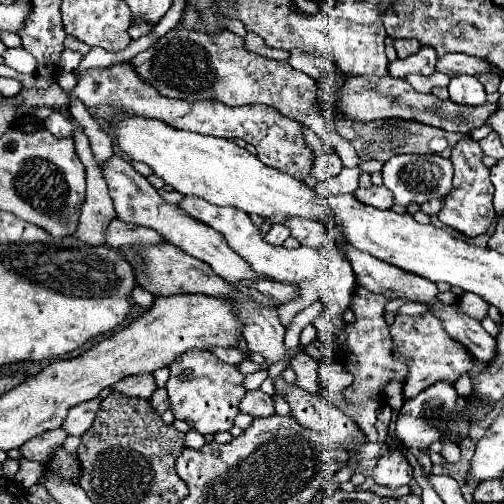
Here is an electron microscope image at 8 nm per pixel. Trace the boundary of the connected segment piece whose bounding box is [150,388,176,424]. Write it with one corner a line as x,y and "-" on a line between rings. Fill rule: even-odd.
158,388
158,390
152,394
150,402
152,402
152,406
160,412
160,416
162,416
162,420
164,420
166,424
172,424
172,422
176,420
174,414
172,414
172,410
170,410
170,400
168,400
168,394
166,394
166,388

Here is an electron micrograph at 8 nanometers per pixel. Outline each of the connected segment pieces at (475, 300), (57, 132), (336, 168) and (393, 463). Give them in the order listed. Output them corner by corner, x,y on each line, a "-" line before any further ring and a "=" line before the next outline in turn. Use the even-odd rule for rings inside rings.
470,292
464,294
462,298
458,298
458,304
460,304
462,312
468,312
470,316
476,316
478,320
482,320
488,314
488,304
484,300
480,300
478,296
472,296
=
50,114
48,120
44,120
44,128
58,138
72,138
74,136
74,124
62,114
=
324,152
314,158
312,176
316,176
320,182
334,178
342,171
343,165
336,152
=
388,450
386,454
380,456
374,472
372,472
372,480
380,486
386,486
390,490
396,490
400,486
410,484
412,480
412,468
406,462
406,458
396,452
396,450

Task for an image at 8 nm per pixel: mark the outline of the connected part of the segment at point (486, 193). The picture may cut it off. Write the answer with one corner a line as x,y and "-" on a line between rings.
462,138
452,148
450,160
454,166
454,178
452,178
452,190
444,196
442,210
438,212
438,220
458,232
462,232
468,238
476,238
484,234
490,224
496,218
496,212
492,208
492,182
490,182
490,168
482,164
482,148
472,138

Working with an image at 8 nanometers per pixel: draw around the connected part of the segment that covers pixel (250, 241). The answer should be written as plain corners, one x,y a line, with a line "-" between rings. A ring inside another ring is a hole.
186,196
182,202
180,202
180,208
184,212
188,212
192,218
196,220
202,220
204,224
212,226
214,230
222,232
228,240
228,246
238,252
250,266
254,272
260,272
260,274
266,274
274,280
280,280
280,282
310,282
314,276
318,276
322,270
324,270
324,256
314,250
314,248
308,248
308,246
300,246
300,248
294,248
294,250
288,250
284,246
272,246
268,242
264,242
260,230
252,224
250,216
240,212
238,208
224,208
224,206
212,206
208,204
206,200
200,200
196,196

